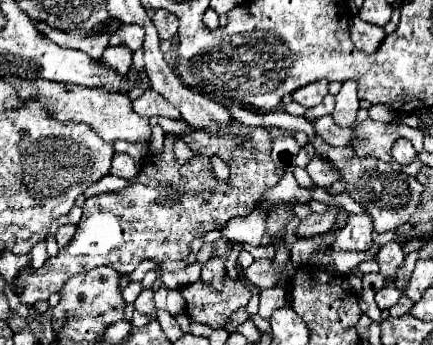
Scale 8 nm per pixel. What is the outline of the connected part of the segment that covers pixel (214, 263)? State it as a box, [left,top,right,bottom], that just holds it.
[200,241,228,291]

